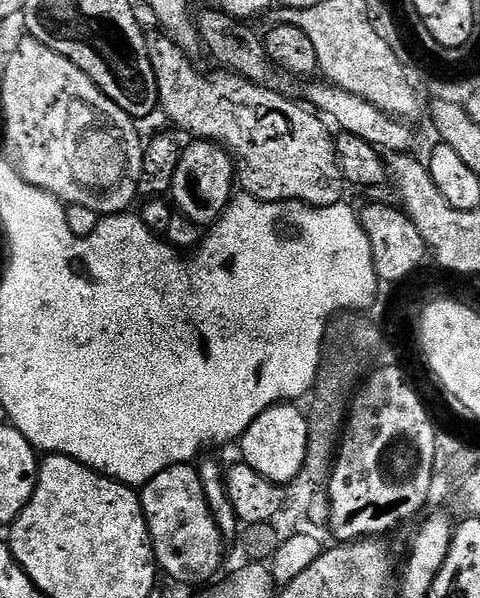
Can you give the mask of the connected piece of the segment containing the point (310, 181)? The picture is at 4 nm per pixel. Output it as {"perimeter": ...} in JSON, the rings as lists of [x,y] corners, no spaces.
{"perimeter":[[[152,30],[146,32],[146,45],[148,46],[148,54],[150,61],[154,67],[154,72],[158,75],[158,104],[162,114],[166,114],[167,118],[182,131],[188,133],[188,136],[195,139],[211,140],[214,143],[221,144],[235,161],[236,180],[241,188],[241,191],[247,195],[257,198],[260,201],[268,201],[273,204],[279,202],[297,202],[307,205],[311,208],[323,208],[324,206],[332,206],[333,204],[343,203],[342,188],[344,189],[344,181],[342,179],[342,171],[340,170],[340,162],[336,158],[336,139],[335,133],[332,131],[331,125],[317,111],[311,110],[309,107],[297,104],[294,100],[289,100],[286,96],[281,96],[281,91],[266,88],[263,85],[253,84],[250,80],[235,74],[229,70],[217,70],[211,76],[201,76],[198,73],[198,68],[193,64],[191,57],[182,51],[179,44],[174,43],[169,34],[161,30]]]}

